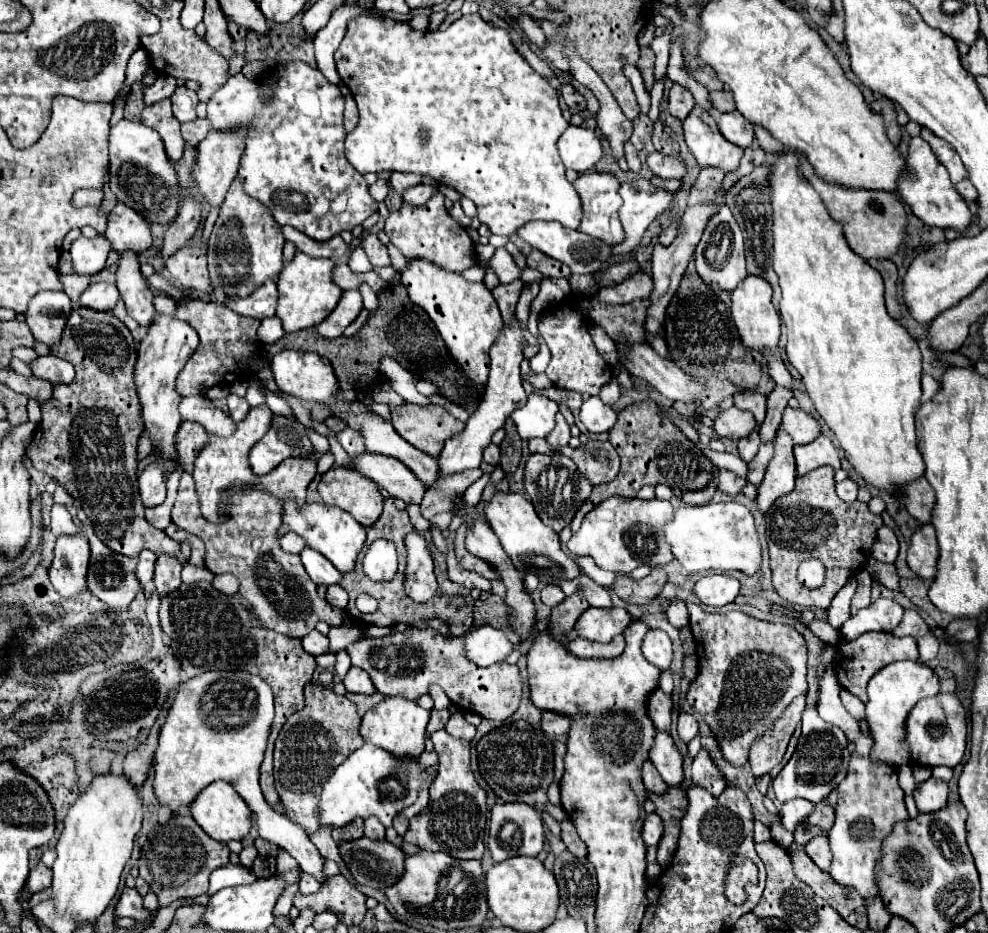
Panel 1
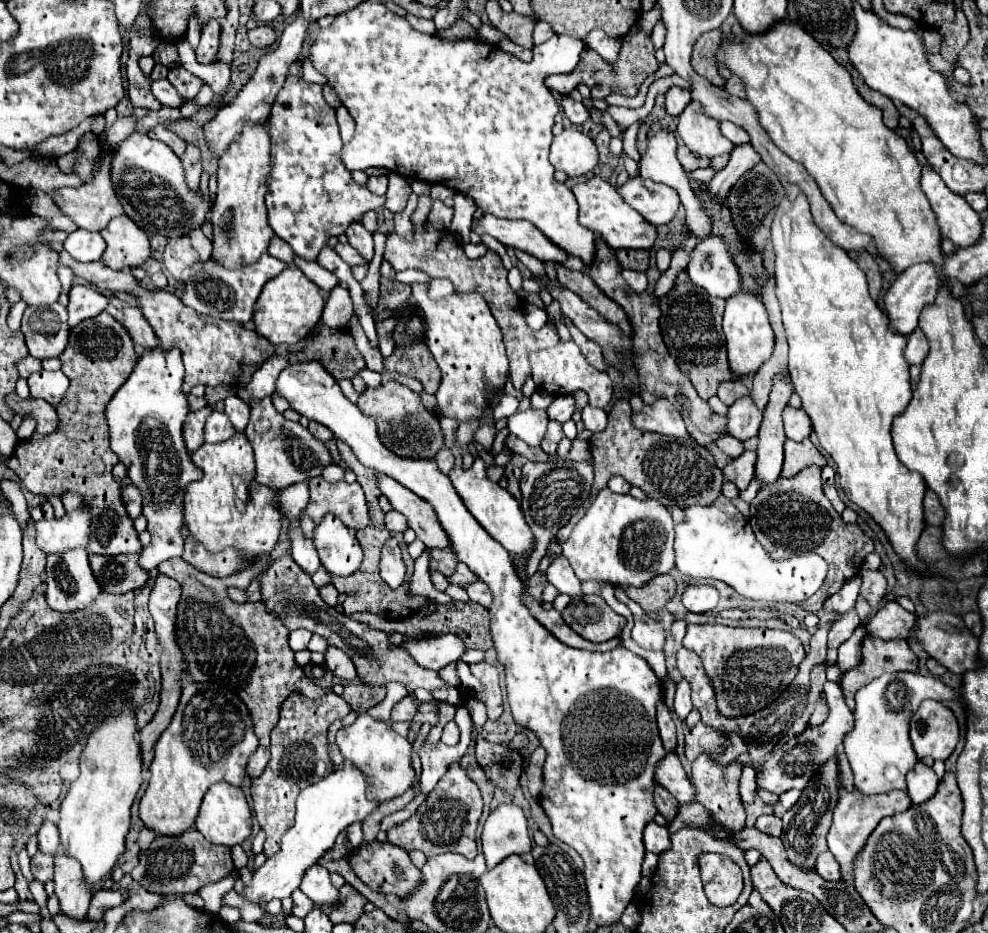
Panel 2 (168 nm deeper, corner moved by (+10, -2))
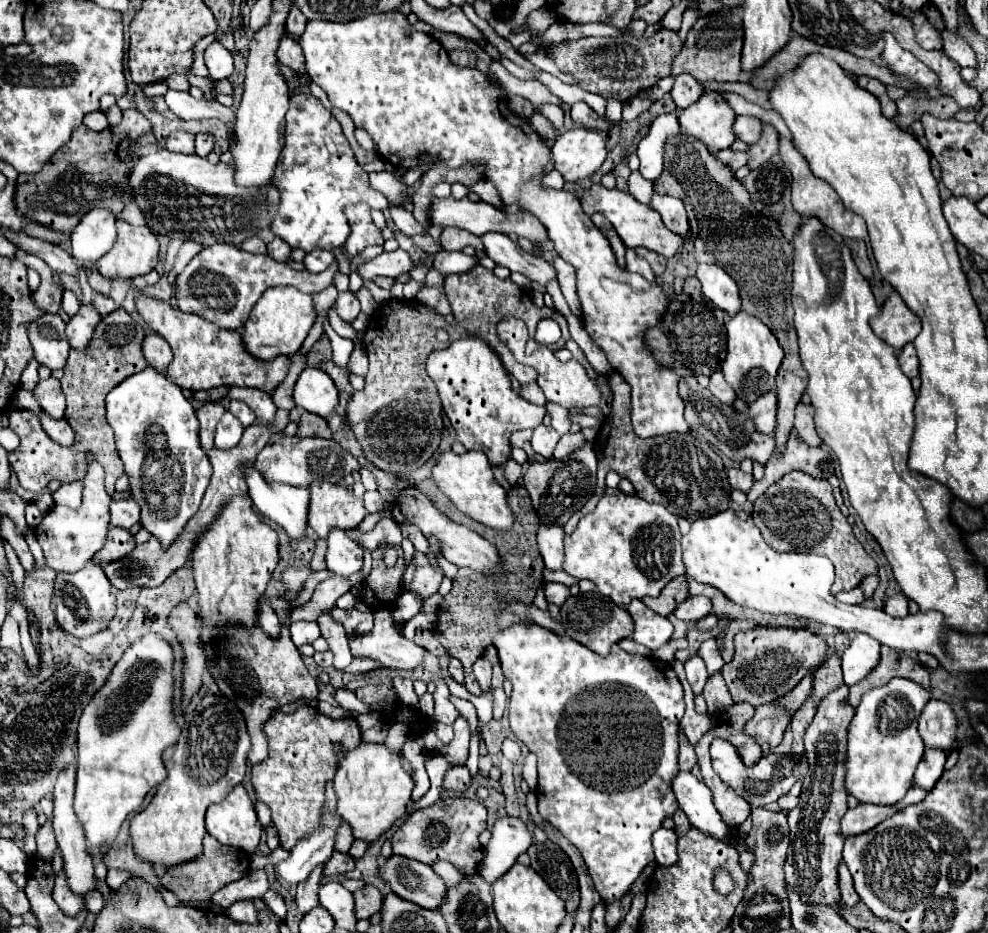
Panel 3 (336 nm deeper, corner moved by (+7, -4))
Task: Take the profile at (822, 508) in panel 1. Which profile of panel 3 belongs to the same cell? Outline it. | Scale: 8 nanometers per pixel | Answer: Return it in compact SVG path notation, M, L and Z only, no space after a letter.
M789 472L779 482L769 486L763 496L757 498L757 502L753 504L753 522L761 530L763 540L773 550L811 552L827 556L833 562L837 576L831 588L833 594L857 588L865 576L877 572L875 560L865 552L861 542L855 538L847 518L837 508L831 494L831 484L827 480L813 478L805 472Z

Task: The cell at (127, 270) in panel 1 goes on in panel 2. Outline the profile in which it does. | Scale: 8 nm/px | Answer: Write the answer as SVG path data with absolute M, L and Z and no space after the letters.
M124 308L122 324L128 328L128 332L138 348L154 348L158 344L158 338L154 334L152 326L146 322L146 318L142 316L142 312L138 308Z

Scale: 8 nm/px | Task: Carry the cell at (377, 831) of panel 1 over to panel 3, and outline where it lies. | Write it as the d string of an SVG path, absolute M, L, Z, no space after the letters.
M341 822L339 826L339 832L337 832L337 842L335 842L335 850L339 852L349 852L351 844L355 842L353 838L353 832L351 832L351 826L347 822Z

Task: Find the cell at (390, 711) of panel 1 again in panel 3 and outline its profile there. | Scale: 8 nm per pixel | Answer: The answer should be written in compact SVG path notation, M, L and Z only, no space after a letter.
M361 742L357 748L345 752L333 784L337 792L337 812L351 824L355 838L363 838L367 842L377 840L397 818L405 814L405 806L415 788L413 776L403 768L401 752L373 742Z

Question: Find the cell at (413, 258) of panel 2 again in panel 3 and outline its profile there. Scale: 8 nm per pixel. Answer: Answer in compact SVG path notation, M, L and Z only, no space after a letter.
M475 266L473 270L463 272L463 274L449 274L449 276L445 278L445 294L447 294L447 300L449 300L449 304L451 304L451 312L453 312L453 316L455 316L455 322L457 322L463 330L467 330L467 332L471 332L471 334L475 334L475 332L481 334L481 336L493 346L493 350L499 354L499 358L503 360L503 366L507 368L507 372L509 372L511 376L515 376L521 386L535 382L535 380L537 380L537 372L535 372L531 366L519 364L519 362L513 358L513 352L501 342L501 338L497 338L497 322L501 322L501 318L509 318L509 316L521 318L521 320L527 324L527 328L529 328L529 336L535 336L535 326L539 324L539 320L543 320L543 318L553 318L553 320L557 320L559 326L561 326L563 336L559 338L559 342L549 344L549 348L551 348L553 352L559 350L559 348L563 348L565 342L571 338L571 332L569 332L569 328L567 328L567 320L565 320L559 312L555 312L555 310L551 310L551 308L547 308L547 306L545 306L543 310L537 308L529 296L527 296L527 300L523 300L523 294L525 294L525 292L523 292L511 278L499 280L491 270L485 270L485 268L481 268L481 266Z

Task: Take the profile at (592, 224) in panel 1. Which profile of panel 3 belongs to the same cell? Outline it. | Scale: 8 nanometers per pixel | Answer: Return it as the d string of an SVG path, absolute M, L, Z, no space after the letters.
M593 184L589 190L583 192L581 196L581 206L585 210L587 216L593 216L595 212L601 212L615 228L615 232L619 234L619 238L623 240L623 244L627 248L649 248L665 258L675 256L675 252L679 250L683 238L679 234L673 234L669 228L665 228L661 216L657 212L653 212L649 206L641 204L633 194L629 192L621 192L617 188L605 188L603 184Z

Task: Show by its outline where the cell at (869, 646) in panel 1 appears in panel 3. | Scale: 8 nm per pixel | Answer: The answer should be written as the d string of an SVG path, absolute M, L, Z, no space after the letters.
M881 646L881 662L861 682L857 682L855 686L849 688L849 704L855 708L867 690L883 686L895 676L909 678L909 680L921 684L923 688L929 688L929 672L923 664L919 664L909 654L895 652L887 646Z

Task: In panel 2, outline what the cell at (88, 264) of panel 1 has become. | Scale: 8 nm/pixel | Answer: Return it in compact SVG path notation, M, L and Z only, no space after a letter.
M78 228L76 232L68 234L64 248L72 258L76 258L80 262L94 262L94 260L102 258L102 252L106 250L106 242L100 232L90 232L90 230Z

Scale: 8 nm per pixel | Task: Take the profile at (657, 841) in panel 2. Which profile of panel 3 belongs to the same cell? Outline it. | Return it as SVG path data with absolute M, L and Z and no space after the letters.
M659 828L653 834L655 860L661 866L671 866L677 862L677 834L667 828Z

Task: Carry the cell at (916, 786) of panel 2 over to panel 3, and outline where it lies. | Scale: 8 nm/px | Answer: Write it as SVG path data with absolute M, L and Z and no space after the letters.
M925 748L923 760L919 762L917 772L915 772L915 784L929 792L941 778L943 764L945 764L945 752L935 750L935 748Z

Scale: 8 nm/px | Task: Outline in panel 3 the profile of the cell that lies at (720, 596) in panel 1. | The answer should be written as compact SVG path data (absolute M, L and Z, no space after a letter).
M689 596L679 608L675 610L675 616L679 620L691 620L697 622L705 618L711 612L711 600L707 596Z

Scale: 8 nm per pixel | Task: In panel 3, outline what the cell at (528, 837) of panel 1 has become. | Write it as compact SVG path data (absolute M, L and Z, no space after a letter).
M499 818L491 830L491 840L484 848L485 853L478 872L487 878L487 882L495 882L515 864L517 856L527 852L532 844L532 832L525 828L521 818Z

